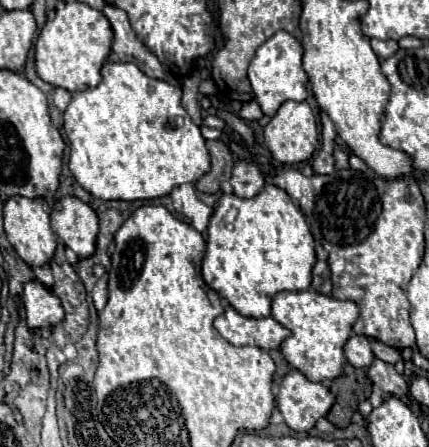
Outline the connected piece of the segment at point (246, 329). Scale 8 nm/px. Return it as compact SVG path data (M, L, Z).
M225 307L225 311L215 319L215 329L223 339L233 345L253 345L265 351L277 349L283 339L291 333L273 317L249 319L239 315L233 307Z

